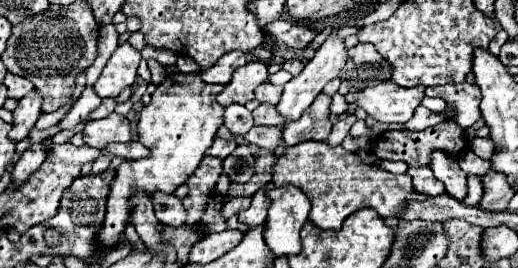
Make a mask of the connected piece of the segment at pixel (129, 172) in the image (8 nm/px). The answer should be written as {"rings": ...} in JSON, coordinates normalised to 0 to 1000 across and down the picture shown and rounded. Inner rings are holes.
{"rings":[[[324,272],[320,295],[293,347],[293,377],[270,414],[266,451],[266,511],[270,534],[282,541],[293,571],[282,593],[243,601],[224,631],[224,660],[212,698],[208,787],[197,847],[197,877],[189,884],[193,929],[212,937],[239,869],[239,840],[251,825],[247,735],[255,705],[274,705],[286,728],[297,713],[336,720],[344,690],[351,690],[386,616],[398,556],[409,541],[421,474],[429,466],[432,399],[417,377],[417,354],[432,332],[421,310],[398,310],[390,272]]]}

